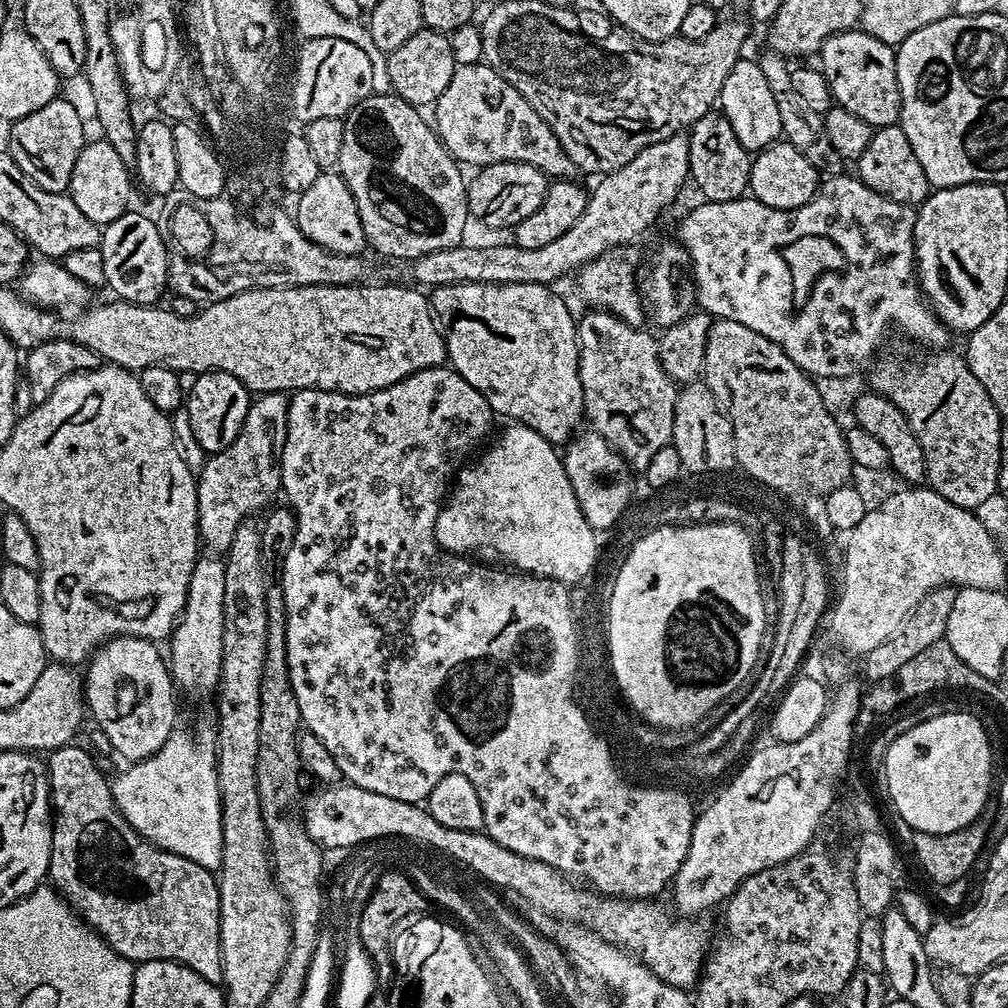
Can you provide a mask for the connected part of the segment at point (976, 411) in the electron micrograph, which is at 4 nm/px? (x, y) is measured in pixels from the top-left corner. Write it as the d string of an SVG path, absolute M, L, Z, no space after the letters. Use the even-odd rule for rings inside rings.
M932 352L921 360L899 360L896 356L888 356L881 364L873 363L866 375L872 383L869 384L871 391L890 398L890 402L902 410L910 430L914 430L914 438L918 438L926 458L927 487L954 502L954 506L969 510L975 510L986 498L998 492L1002 417L961 353L959 356L956 352Z

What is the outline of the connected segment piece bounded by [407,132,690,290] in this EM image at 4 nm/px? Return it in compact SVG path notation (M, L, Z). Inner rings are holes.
M676 132L662 142L654 142L650 146L646 146L646 150L642 150L637 156L630 158L630 162L626 162L626 166L601 175L597 179L600 181L597 182L596 189L591 189L588 205L582 218L578 218L578 222L574 222L574 226L570 226L570 230L566 230L566 234L562 234L562 238L554 238L554 242L550 242L547 246L538 246L538 250L526 250L515 242L488 244L485 248L467 248L468 244L463 242L455 248L434 250L433 253L426 254L407 265L408 276L412 279L409 281L413 285L423 286L428 290L439 288L441 284L555 285L555 280L570 275L572 271L573 275L585 264L599 258L603 252L619 249L621 247L619 244L626 244L635 236L642 235L663 214L664 207L679 194L680 187L684 183L686 185L689 183L689 166L690 139L684 132Z

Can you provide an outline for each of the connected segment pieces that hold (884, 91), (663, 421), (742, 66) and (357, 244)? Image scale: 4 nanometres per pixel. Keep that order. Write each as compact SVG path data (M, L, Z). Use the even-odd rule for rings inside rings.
M849 30L831 36L820 47L818 67L832 91L832 99L850 114L858 114L873 129L896 124L900 119L900 87L893 45L863 30Z
M599 310L579 317L576 337L580 347L580 381L584 415L591 431L615 448L633 469L650 466L650 458L671 444L678 385L662 370L655 335Z
M740 59L734 70L726 74L718 104L730 126L734 126L734 135L737 136L738 142L742 142L742 146L750 154L761 152L763 148L768 148L781 139L782 118L778 118L773 91L770 90L770 85L755 59Z
M321 171L320 176L314 178L314 183L305 192L299 193L297 200L300 201L296 204L294 219L296 225L302 230L302 234L306 234L306 238L310 238L310 242L322 246L328 252L337 252L347 256L359 256L365 251L366 241L362 230L362 218L358 214L354 194L350 190L350 186L346 186L344 177L340 175L339 171Z

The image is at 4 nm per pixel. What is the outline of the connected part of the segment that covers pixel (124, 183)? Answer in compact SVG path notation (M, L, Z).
M103 138L89 139L78 154L78 160L74 162L74 172L68 183L67 195L71 196L74 206L78 206L78 210L82 210L86 218L90 218L90 222L107 226L129 211L132 182L134 184L133 173L126 161L118 158L118 150L114 150L114 146L110 146Z

